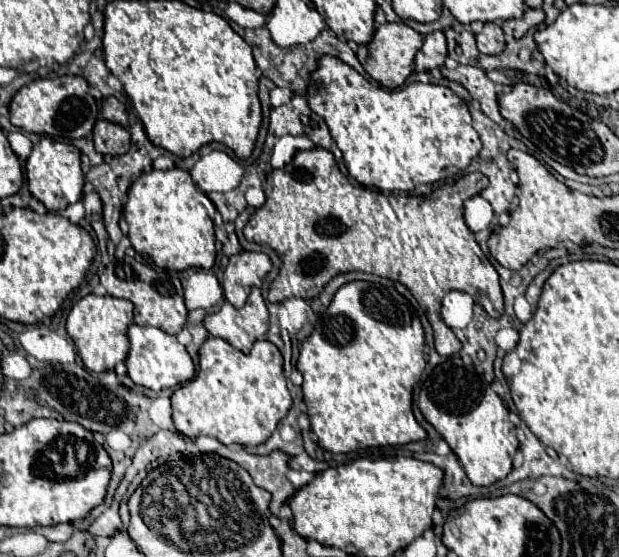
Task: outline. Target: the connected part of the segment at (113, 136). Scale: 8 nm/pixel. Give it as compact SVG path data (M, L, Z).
M100 119L94 125L94 133L102 133L102 137L106 141L104 153L110 153L110 155L128 153L128 149L130 149L130 133L122 125Z

